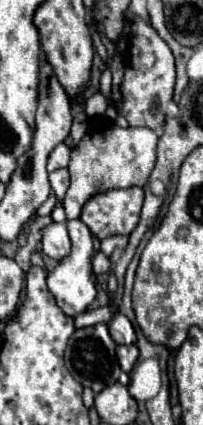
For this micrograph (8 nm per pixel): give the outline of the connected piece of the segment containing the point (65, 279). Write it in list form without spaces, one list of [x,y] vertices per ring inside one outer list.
[[[71,219],[67,221],[67,229],[69,229],[69,237],[71,237],[71,253],[67,259],[63,259],[49,275],[47,275],[47,287],[53,293],[57,305],[61,307],[61,311],[69,317],[75,317],[79,313],[83,313],[97,297],[97,285],[95,285],[95,275],[93,275],[93,267],[91,267],[91,257],[93,257],[93,235],[89,231],[89,227],[85,227],[85,223],[81,223],[81,219]]]

